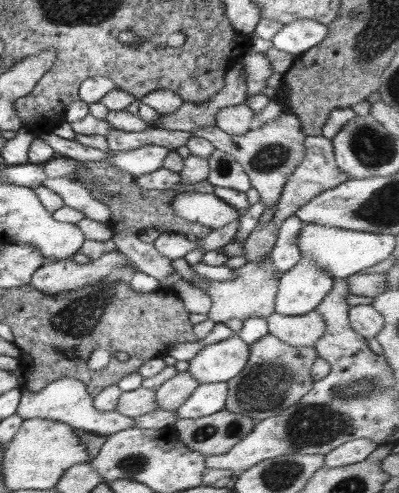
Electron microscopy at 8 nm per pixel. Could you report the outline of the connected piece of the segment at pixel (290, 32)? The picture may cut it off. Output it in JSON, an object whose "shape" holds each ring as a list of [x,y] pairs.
{"shape":[[[298,18],[283,24],[270,40],[273,48],[292,55],[300,55],[317,46],[328,35],[328,27],[310,18]]]}

